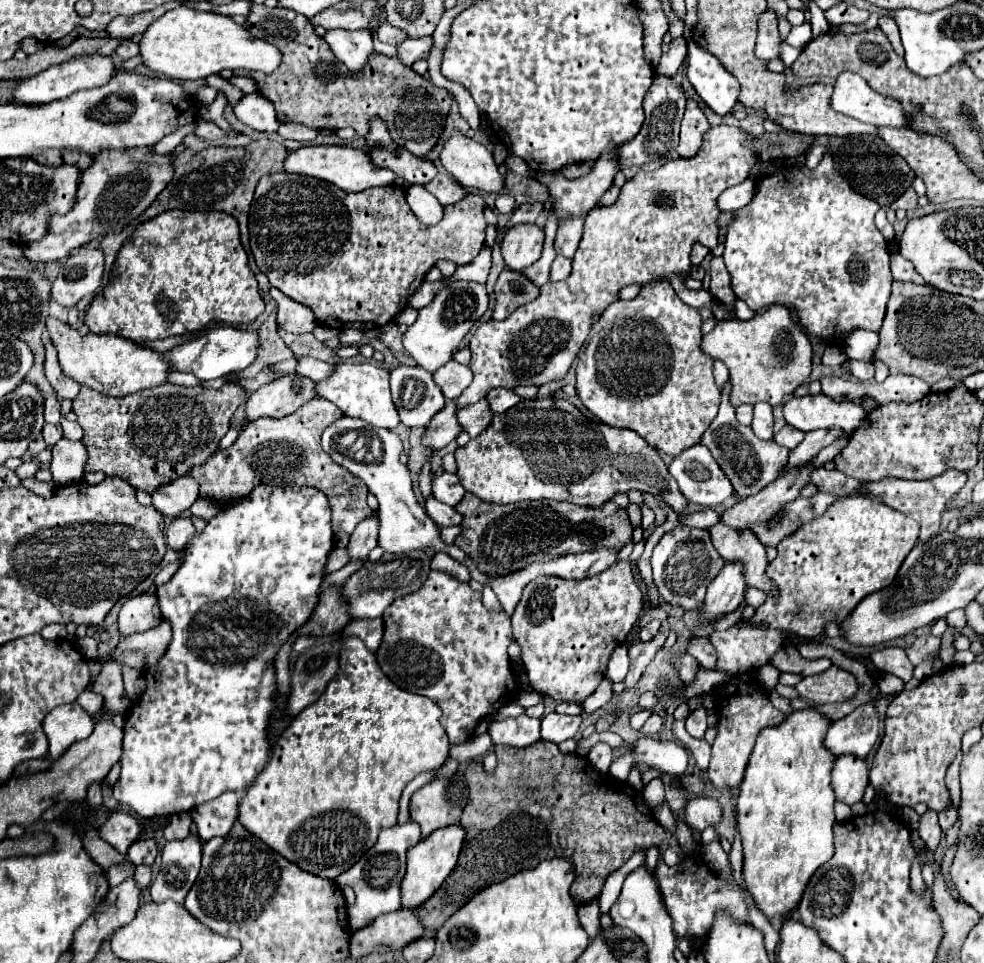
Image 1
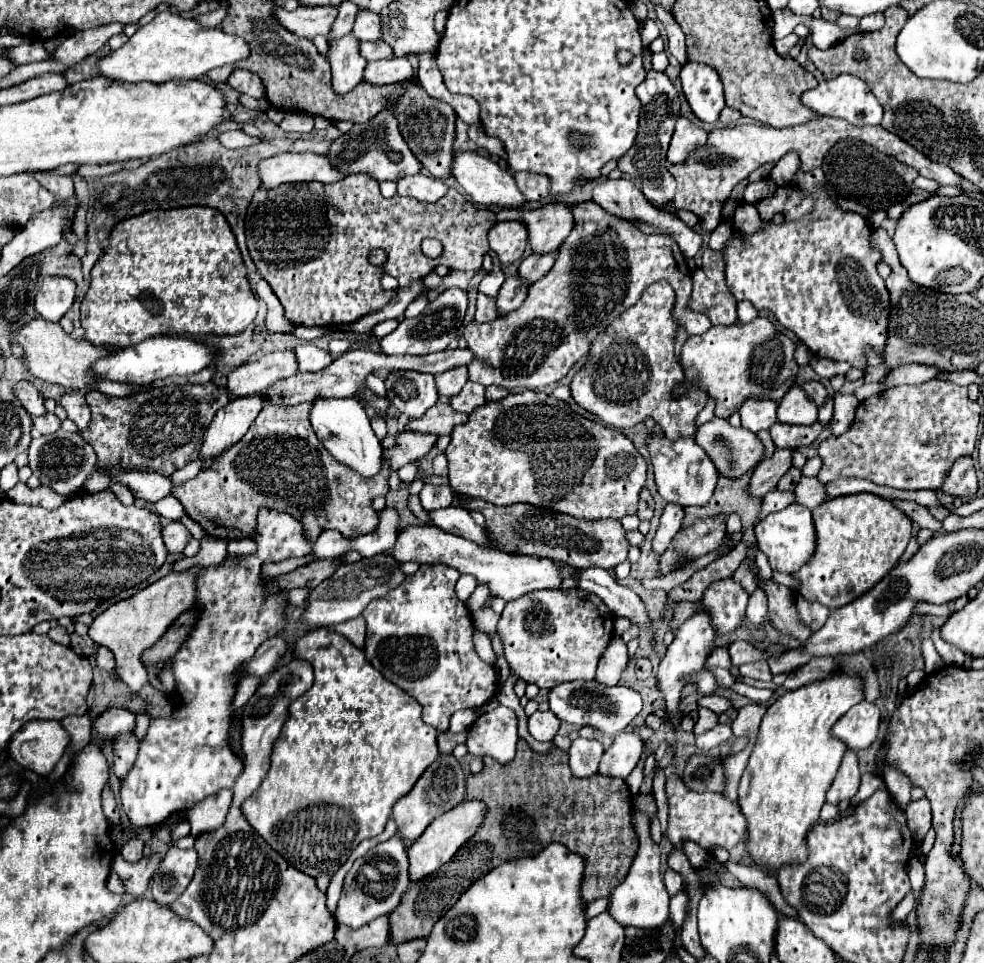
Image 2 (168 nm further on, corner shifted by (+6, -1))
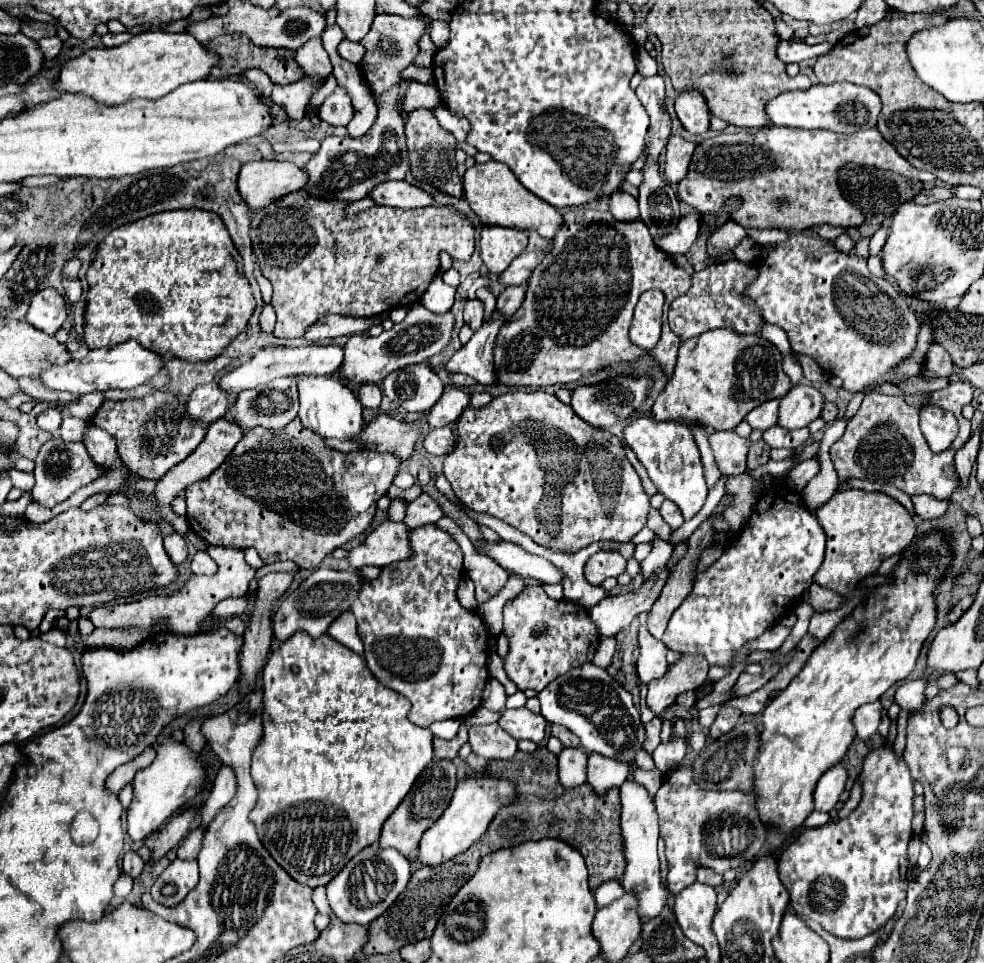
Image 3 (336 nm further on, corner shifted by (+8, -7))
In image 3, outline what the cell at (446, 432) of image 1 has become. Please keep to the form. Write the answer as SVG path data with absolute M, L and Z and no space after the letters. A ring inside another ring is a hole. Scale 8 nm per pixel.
M296 417L282 429L252 427L244 433L232 455L208 479L202 479L186 489L186 517L192 531L210 545L236 549L254 547L266 565L288 559L300 569L314 569L328 553L360 537L370 527L376 503L390 489L398 469L400 461L392 453L334 451L316 437L316 433L304 429Z

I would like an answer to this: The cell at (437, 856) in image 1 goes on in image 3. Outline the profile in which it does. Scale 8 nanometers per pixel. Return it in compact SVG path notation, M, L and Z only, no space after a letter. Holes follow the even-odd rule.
M474 777L474 779L460 781L448 809L442 813L442 817L436 821L436 825L432 825L432 829L428 829L428 833L424 833L424 837L418 845L418 863L424 867L436 867L436 865L442 865L442 863L458 857L460 853L464 853L474 841L478 841L486 833L486 829L488 829L490 821L494 819L494 815L498 813L498 809L502 805L512 803L514 795L516 795L516 791L512 789L510 781L500 781L500 779L492 779L492 777Z

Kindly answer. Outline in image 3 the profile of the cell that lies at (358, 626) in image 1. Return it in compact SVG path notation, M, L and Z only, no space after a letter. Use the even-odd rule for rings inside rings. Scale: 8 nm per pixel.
M348 611L344 613L344 617L338 617L330 627L328 627L328 635L334 637L338 643L342 643L344 647L352 649L354 653L362 655L364 653L364 645L358 637L358 631L356 631L356 619L354 615Z

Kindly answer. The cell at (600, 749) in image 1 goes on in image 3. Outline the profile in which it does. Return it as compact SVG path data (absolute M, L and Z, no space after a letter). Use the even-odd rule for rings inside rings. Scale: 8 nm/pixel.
M566 747L558 755L558 773L560 773L560 783L564 787L584 785L586 771L588 771L588 753L584 749Z

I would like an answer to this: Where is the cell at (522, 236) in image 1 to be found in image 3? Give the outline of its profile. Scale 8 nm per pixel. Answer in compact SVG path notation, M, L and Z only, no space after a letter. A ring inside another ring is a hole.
M484 225L480 233L480 257L490 273L500 275L512 259L516 259L528 243L528 235L520 229L502 225Z

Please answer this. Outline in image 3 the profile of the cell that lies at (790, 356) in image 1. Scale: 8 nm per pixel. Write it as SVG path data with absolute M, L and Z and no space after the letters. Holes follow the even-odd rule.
M714 329L680 345L674 375L670 377L666 389L654 401L652 417L656 421L696 421L706 425L708 429L734 429L748 411L766 401L782 399L790 391L790 387L792 381L782 371L782 355L776 349L776 345L772 345L768 339L760 335L740 335L732 329ZM680 403L686 403L688 409L680 409Z

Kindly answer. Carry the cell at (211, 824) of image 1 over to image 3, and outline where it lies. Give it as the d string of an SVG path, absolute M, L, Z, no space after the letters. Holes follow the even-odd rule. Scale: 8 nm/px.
M224 765L224 767L220 767L220 771L218 771L218 775L216 775L216 779L214 779L210 797L208 797L208 801L204 803L204 807L202 807L202 811L200 811L202 827L204 827L204 829L216 819L216 815L218 815L226 805L230 805L234 793L236 793L236 777L232 777L232 769L228 769L228 767Z

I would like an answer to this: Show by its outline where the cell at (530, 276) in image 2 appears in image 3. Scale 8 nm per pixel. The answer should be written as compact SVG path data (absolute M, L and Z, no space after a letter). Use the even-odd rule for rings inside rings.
M522 283L522 285L510 285L508 289L504 289L504 291L498 295L496 309L498 309L500 313L504 313L506 317L512 317L512 313L516 313L516 309L522 305L524 295L526 295L526 289L528 289L526 283Z

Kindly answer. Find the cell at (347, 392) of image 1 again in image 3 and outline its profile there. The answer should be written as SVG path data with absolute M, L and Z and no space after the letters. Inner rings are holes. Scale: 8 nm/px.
M308 345L308 347L272 347L272 349L262 349L252 357L248 363L242 367L234 369L232 373L224 375L220 379L220 387L228 391L244 391L244 389L254 389L256 385L270 383L276 377L298 377L298 375L328 375L338 369L338 347L336 345Z

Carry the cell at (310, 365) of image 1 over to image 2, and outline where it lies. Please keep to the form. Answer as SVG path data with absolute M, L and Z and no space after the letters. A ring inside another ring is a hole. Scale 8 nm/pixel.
M274 351L254 363L244 363L236 367L228 375L226 391L232 399L256 395L276 379L294 375L296 371L298 371L298 365L292 351Z

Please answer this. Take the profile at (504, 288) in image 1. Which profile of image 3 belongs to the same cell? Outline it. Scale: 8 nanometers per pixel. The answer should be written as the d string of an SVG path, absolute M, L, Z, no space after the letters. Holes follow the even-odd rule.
M468 299L466 307L464 307L464 321L472 327L478 329L484 321L484 305L478 299Z

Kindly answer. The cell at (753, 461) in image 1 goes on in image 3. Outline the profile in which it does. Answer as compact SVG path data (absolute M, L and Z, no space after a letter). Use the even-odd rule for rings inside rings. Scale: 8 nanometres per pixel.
M712 431L710 433L710 447L716 457L716 465L722 471L722 475L742 475L746 467L748 449L754 441L762 439L760 431L752 431L750 437L738 437L736 431Z

